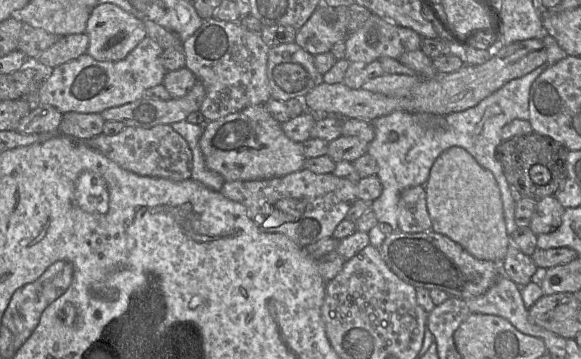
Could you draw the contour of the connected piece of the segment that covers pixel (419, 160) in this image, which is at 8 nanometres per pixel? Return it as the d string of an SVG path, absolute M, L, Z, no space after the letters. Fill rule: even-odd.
M544 63L525 76L510 80L476 106L464 111L446 115L394 111L373 120L371 123L375 137L368 144L367 153L377 162L376 175L382 184L382 193L371 206L378 222L389 224L394 232L401 232L398 224L398 201L402 192L410 187L424 186L438 156L448 148L458 146L493 174L500 190L506 231L510 236L517 229L516 202L511 197L510 185L502 165L496 158L496 148L503 141L501 130L506 124L515 119L529 120L530 87L547 67L548 64ZM391 132L398 134L397 141L389 141Z

